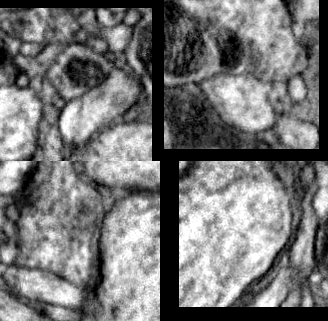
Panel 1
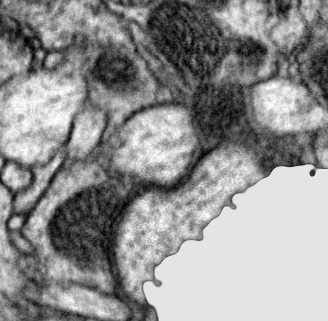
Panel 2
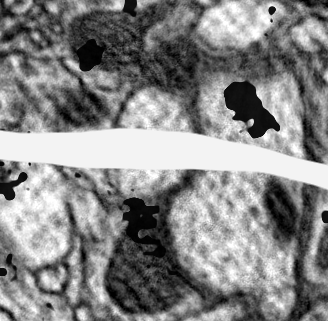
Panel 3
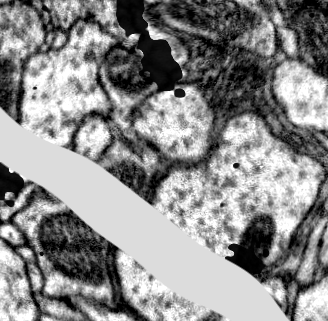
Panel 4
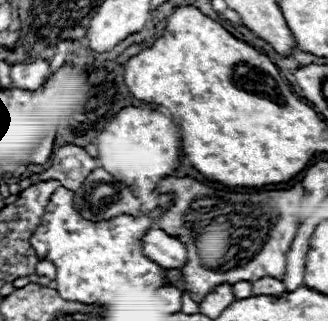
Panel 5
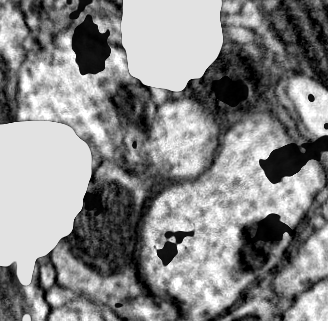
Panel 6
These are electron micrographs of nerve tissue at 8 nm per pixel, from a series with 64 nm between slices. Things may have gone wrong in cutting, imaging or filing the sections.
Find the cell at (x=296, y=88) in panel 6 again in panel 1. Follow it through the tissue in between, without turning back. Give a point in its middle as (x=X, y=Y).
(x=242, y=101)

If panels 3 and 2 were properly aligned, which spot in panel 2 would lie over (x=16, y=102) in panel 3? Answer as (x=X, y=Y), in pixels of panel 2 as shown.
(x=72, y=32)

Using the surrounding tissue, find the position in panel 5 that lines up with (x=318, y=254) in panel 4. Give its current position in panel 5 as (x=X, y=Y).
(x=264, y=24)

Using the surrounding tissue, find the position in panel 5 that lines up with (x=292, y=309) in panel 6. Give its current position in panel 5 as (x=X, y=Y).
(x=316, y=55)

